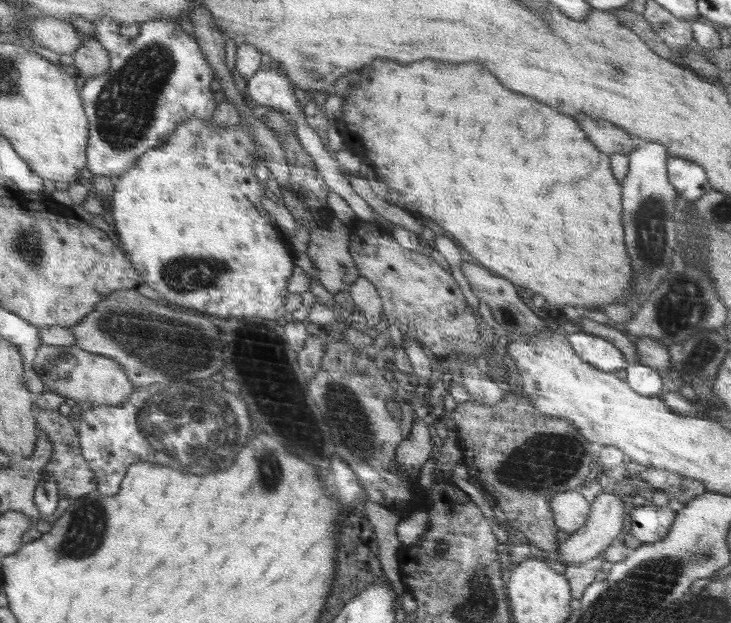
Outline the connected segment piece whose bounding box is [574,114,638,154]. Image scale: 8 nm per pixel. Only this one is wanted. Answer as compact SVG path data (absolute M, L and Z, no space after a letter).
M578 114L574 120L586 133L589 133L590 140L602 152L629 154L638 147L638 144L636 145L630 138L630 134L625 129L614 125L613 122L586 114Z

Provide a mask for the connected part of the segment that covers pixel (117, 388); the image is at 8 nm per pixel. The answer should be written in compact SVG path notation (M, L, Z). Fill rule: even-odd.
M42 345L34 359L34 368L44 379L48 390L68 398L92 400L98 406L124 404L138 389L120 361L114 357L90 352L78 345Z

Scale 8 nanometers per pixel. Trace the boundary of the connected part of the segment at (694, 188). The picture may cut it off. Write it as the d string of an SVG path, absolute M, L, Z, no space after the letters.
M670 156L668 169L669 180L684 202L698 200L712 188L705 168L695 161Z

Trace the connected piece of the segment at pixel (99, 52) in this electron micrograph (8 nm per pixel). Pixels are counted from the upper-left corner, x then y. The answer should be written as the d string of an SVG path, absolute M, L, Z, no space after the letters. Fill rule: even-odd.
M84 38L81 50L74 56L74 71L80 71L87 80L106 75L112 58L108 49L101 44L100 40Z

